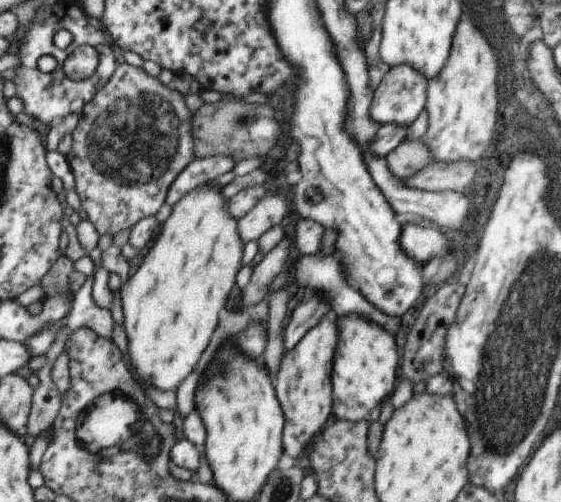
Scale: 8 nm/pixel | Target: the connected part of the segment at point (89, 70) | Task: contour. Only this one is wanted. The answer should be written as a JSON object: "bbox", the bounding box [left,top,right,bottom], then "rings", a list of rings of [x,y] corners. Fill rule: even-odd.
{"bbox":[61,44,99,81],"rings":[[[89,44],[77,47],[61,66],[70,81],[86,81],[95,74],[99,66],[99,53]]]}

